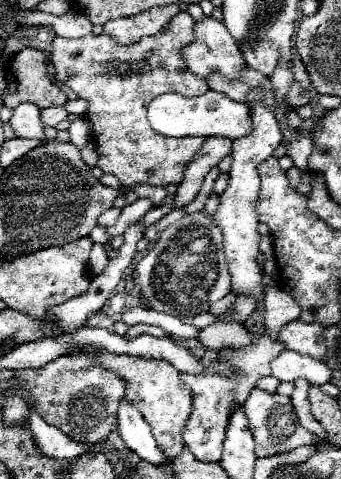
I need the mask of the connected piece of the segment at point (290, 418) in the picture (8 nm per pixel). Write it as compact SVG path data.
M254 389L244 403L244 413L248 417L248 427L254 435L256 441L256 455L258 457L268 457L268 455L278 455L278 453L288 453L294 451L296 447L302 445L318 445L320 439L312 433L308 433L298 421L296 421L296 411L292 409L290 397L282 397L278 393L268 393L262 389Z

